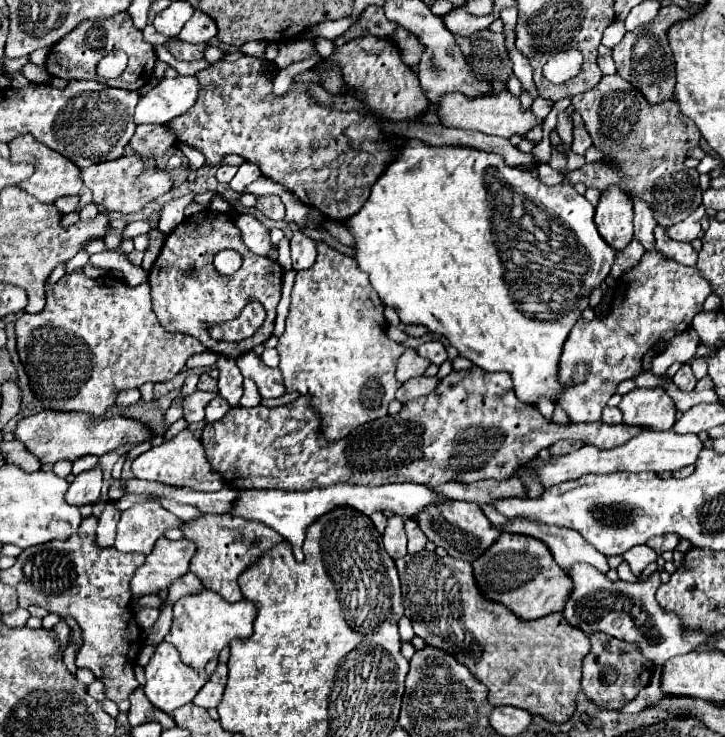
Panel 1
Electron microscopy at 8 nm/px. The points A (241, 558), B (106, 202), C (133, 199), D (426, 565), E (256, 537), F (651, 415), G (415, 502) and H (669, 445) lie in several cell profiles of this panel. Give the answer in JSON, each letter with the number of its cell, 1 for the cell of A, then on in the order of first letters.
{"A":1,"B":2,"C":2,"D":3,"E":1,"F":4,"G":5,"H":6}

